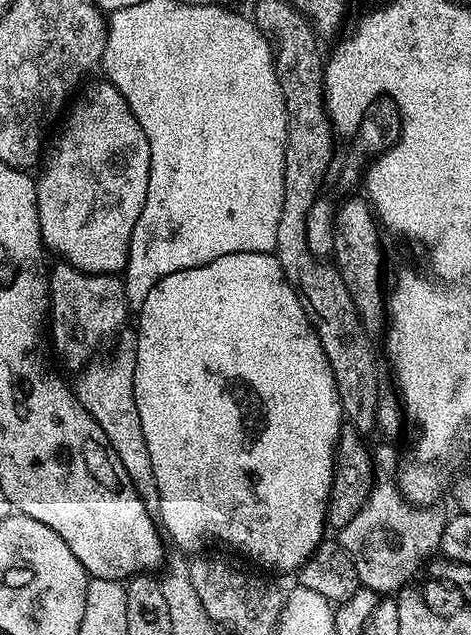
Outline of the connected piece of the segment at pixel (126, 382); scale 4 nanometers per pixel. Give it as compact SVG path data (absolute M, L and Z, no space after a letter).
M127 344L120 354L112 356L108 362L86 363L87 371L79 378L77 393L81 404L101 424L111 445L111 453L125 464L125 472L131 483L140 492L155 490L153 480L153 460L149 460L149 448L145 444L145 432L141 432L141 416L137 416L137 400L133 392L133 372L135 371L135 347Z

